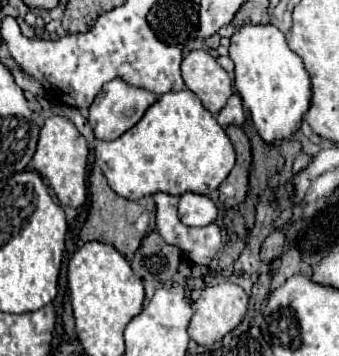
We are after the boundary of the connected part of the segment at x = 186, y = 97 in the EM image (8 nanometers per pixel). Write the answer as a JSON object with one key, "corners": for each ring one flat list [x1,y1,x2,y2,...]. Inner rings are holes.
{"corners":[[191,90,163,94,131,130,111,142,96,139,78,109,65,104,62,109,86,138,109,186,127,200,139,200,157,192,171,196,183,196,185,192,209,196,235,166,235,150,225,130]]}

